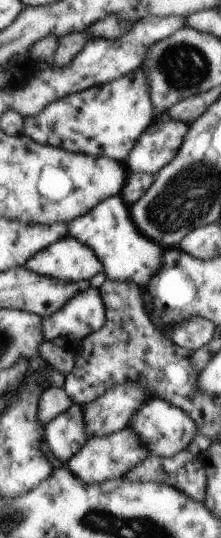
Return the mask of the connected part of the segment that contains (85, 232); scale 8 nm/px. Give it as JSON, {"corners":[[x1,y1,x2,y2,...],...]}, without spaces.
{"corners":[[117,196,102,200,89,212,66,224,67,236,82,241,83,244,93,249,98,259,102,261,106,278,136,284,143,292,145,309,149,316,152,306,149,305,149,294,146,289,151,278,154,278,154,274,161,266,161,248,151,239,135,232,134,221,129,220,129,214,125,210,127,208,123,206,121,198,117,198]]}

